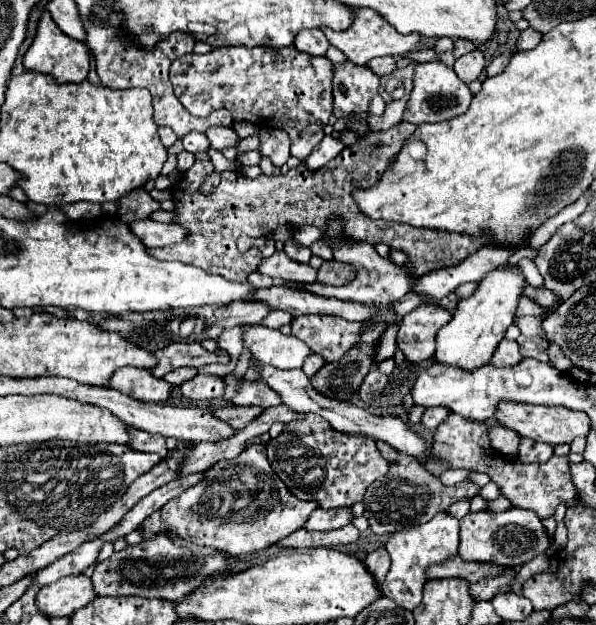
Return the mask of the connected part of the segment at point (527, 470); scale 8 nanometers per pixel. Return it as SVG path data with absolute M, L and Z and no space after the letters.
M450 414L434 432L432 442L432 462L426 466L428 472L440 476L440 472L448 468L470 468L474 472L486 472L492 482L496 482L502 494L512 502L516 508L532 510L538 514L540 520L550 518L560 504L566 504L578 498L578 490L570 480L570 460L568 456L552 456L544 464L522 464L522 462L508 462L502 460L488 440L488 426L480 422L472 422L458 414Z

